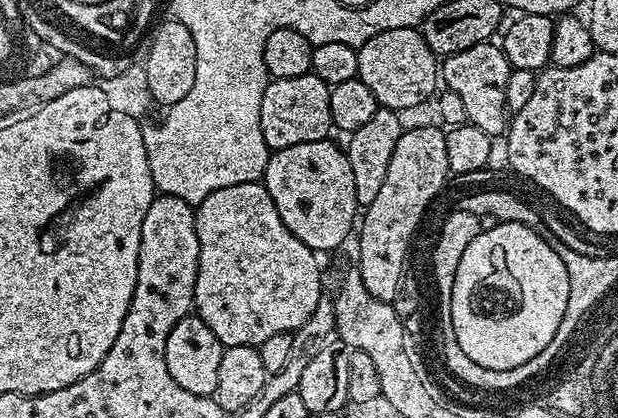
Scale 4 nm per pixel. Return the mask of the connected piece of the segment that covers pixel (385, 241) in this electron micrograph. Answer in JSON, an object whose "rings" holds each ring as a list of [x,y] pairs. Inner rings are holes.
{"rings":[[[434,126],[409,127],[403,131],[392,152],[384,185],[360,218],[356,269],[360,272],[364,288],[368,288],[376,300],[391,303],[396,292],[400,292],[401,282],[408,270],[406,253],[410,250],[410,237],[422,213],[429,208],[430,201],[441,192],[446,178],[449,179],[446,134],[441,127]]]}

